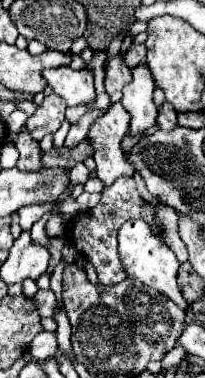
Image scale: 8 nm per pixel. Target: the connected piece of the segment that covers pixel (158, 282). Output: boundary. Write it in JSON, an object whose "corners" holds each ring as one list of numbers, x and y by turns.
{"corners":[[128,219,118,231,118,253,120,253,120,259,126,267,128,279,140,281,140,283,160,291,162,295,168,295,182,309,188,307,182,293,178,291,178,283,176,283,176,273,178,273,180,263,176,259,174,251,166,243,162,243,156,233,152,233,150,225,146,225,142,219]]}

